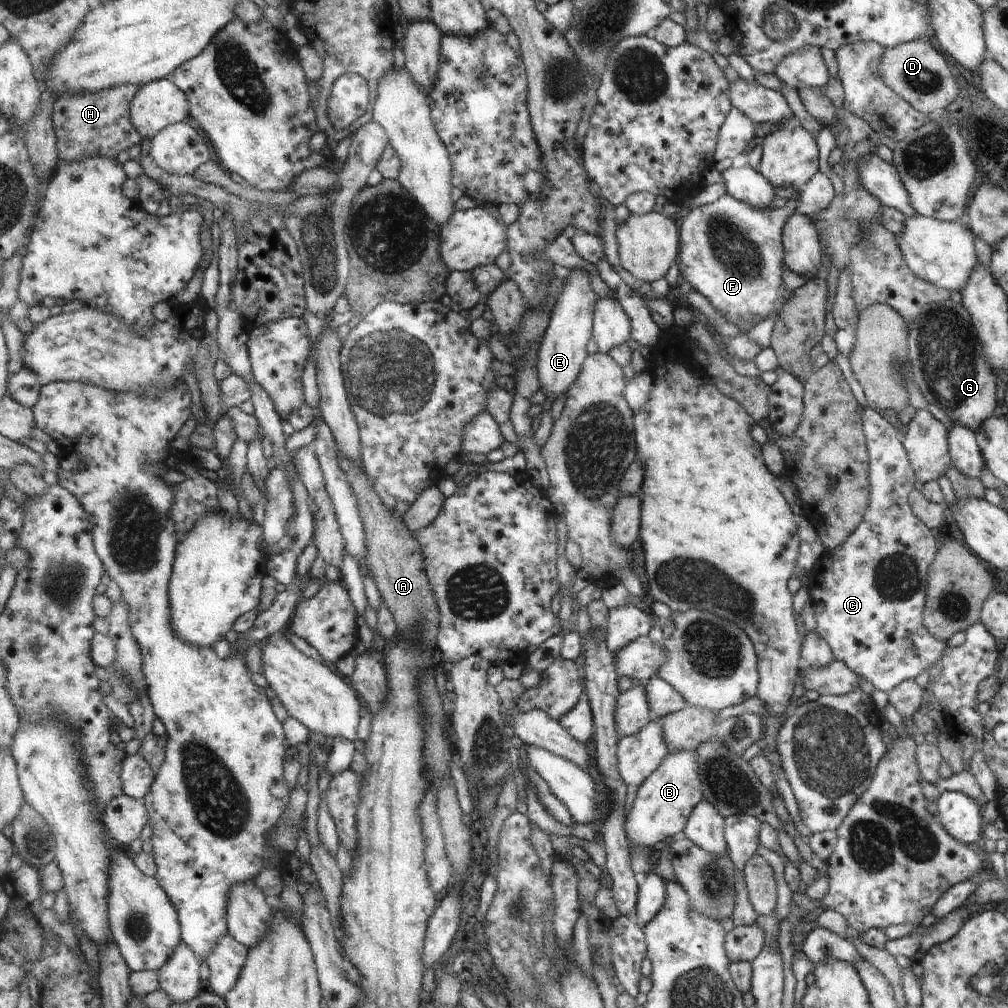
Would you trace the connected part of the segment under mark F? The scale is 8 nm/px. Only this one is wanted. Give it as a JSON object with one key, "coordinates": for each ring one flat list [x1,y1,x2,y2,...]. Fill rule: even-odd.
{"coordinates":[[726,193,715,202,697,206,687,218,682,219,680,256,677,260,679,272,689,280,696,292,707,298,718,317,725,318,735,326,751,320,755,326,771,313,777,316,785,302,791,298,793,291,787,290,785,282,781,282,781,278,785,278,785,272,789,271,783,262,781,229,785,220,794,213,793,206,795,202,791,202,789,198,787,207,761,210,760,207,739,202]]}

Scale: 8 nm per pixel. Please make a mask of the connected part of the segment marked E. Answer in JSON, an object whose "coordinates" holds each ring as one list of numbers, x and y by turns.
{"coordinates":[[573,272,565,282,569,284,551,309,547,332,539,344,539,362,536,369,540,374,540,390,552,401,561,394,567,395,573,382,580,377,581,364,588,357,587,342,594,338,593,310,596,309,597,295,592,289,589,276,583,272]]}

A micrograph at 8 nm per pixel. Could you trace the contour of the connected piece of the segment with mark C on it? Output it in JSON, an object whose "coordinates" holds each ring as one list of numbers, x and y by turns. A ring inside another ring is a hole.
{"coordinates":[[863,407,861,410,862,418,862,429,866,444,866,449,868,452,869,462,869,472,867,472,867,480,869,482,869,496,868,503,865,512,863,513,861,522,857,524,857,528,845,538,845,542,841,543,839,546,829,550,824,549,817,560,811,566,811,572,809,572,809,578,807,580,807,591,808,598,810,599,811,606,813,606,813,612,815,617,816,627,814,629,815,634,827,643,827,646,831,649,832,655,838,661,843,662,851,672,857,674,861,678,865,678,867,681,871,682,875,690,881,690,882,692,887,692,891,690,893,686,903,682,903,680,909,680,915,678,917,674,925,672,933,664,941,658,941,652,945,650,946,642,943,640,937,640,933,636,929,636,929,632,925,630,922,618,922,609,925,599,925,584,926,584,926,574,927,568,929,568,930,562,933,560,935,552,937,552,937,544,935,544,933,531,928,529,918,518,913,516,912,510,910,509,909,503,907,502,907,495,911,492,915,486,915,477,913,470,909,461,907,460,907,455,905,449,902,445,902,439,896,432,895,428,885,419,882,415,875,412,871,408]]}

